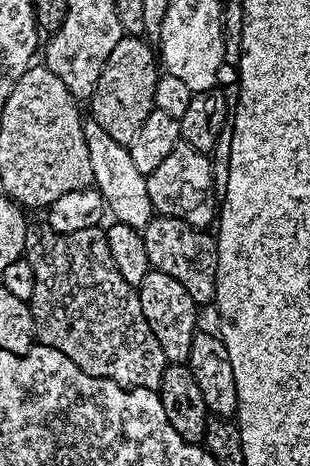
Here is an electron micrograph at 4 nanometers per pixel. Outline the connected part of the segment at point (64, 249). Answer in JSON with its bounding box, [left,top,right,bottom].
[25,226,165,388]

